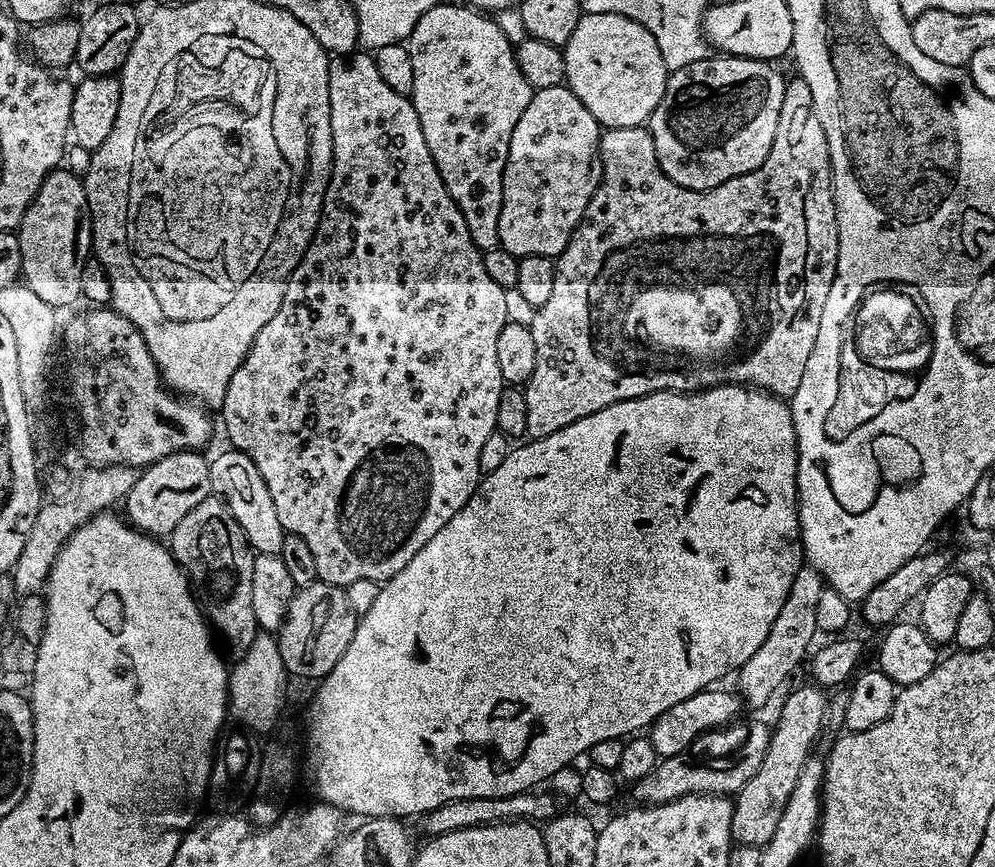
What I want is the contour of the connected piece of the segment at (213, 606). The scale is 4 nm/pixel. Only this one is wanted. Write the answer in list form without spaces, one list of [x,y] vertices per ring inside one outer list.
[[[209,494],[178,522],[170,537],[170,551],[184,569],[209,625],[218,636],[220,631],[221,638],[230,647],[248,648],[258,633],[254,606],[250,606],[254,549],[219,496]]]

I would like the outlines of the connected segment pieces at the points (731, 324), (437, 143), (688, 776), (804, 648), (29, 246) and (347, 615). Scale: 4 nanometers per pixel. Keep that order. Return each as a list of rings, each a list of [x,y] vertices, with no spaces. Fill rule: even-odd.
[[[801,78],[789,79],[784,85],[784,101],[780,125],[774,134],[770,154],[758,170],[745,176],[730,178],[711,192],[695,192],[678,186],[660,168],[654,154],[654,138],[647,127],[626,126],[601,131],[598,153],[598,183],[584,216],[573,230],[570,242],[555,257],[554,291],[547,302],[531,313],[530,327],[534,334],[534,374],[523,385],[526,398],[526,433],[533,440],[541,440],[614,402],[633,400],[655,392],[698,392],[718,384],[742,384],[771,392],[773,396],[791,398],[802,382],[810,350],[818,339],[818,326],[822,323],[822,310],[834,282],[838,266],[838,222],[835,198],[832,193],[832,167],[830,150],[826,146],[826,130],[814,110],[810,88]]]
[[[437,2],[422,14],[422,18],[418,18],[418,26],[414,26],[408,35],[406,47],[410,63],[414,65],[410,99],[418,114],[426,146],[430,146],[434,166],[438,166],[438,174],[450,198],[454,198],[458,210],[462,210],[470,238],[474,238],[477,248],[487,250],[500,243],[498,218],[502,214],[504,171],[510,154],[510,138],[514,134],[514,126],[518,126],[518,118],[522,118],[522,110],[530,106],[534,90],[530,82],[522,78],[513,41],[502,34],[499,23],[483,11],[460,4]]]
[[[756,724],[748,732],[748,737],[740,744],[740,749],[733,756],[716,756],[713,760],[695,760],[692,756],[677,754],[657,759],[654,770],[641,780],[631,785],[633,801],[641,805],[665,804],[683,796],[726,796],[742,790],[754,774],[758,774],[758,766],[762,766],[762,758],[766,758],[766,750],[772,737],[769,725]]]
[[[801,566],[794,574],[794,582],[790,586],[790,594],[778,614],[774,618],[774,626],[766,634],[766,642],[758,646],[758,650],[738,669],[740,676],[739,695],[743,703],[752,708],[760,708],[776,692],[776,687],[799,666],[805,663],[812,639],[818,636],[818,594],[826,586],[826,581],[820,572],[811,566]],[[805,655],[805,656],[804,656]],[[804,660],[804,661],[803,661]]]
[[[60,166],[45,177],[18,225],[23,283],[55,310],[81,299],[80,248],[92,247],[91,222],[86,218],[87,202],[83,179]]]
[[[323,582],[303,585],[293,596],[275,637],[287,675],[316,682],[334,670],[338,658],[346,654],[350,638],[354,638],[357,619],[356,612],[350,610],[343,587]]]

